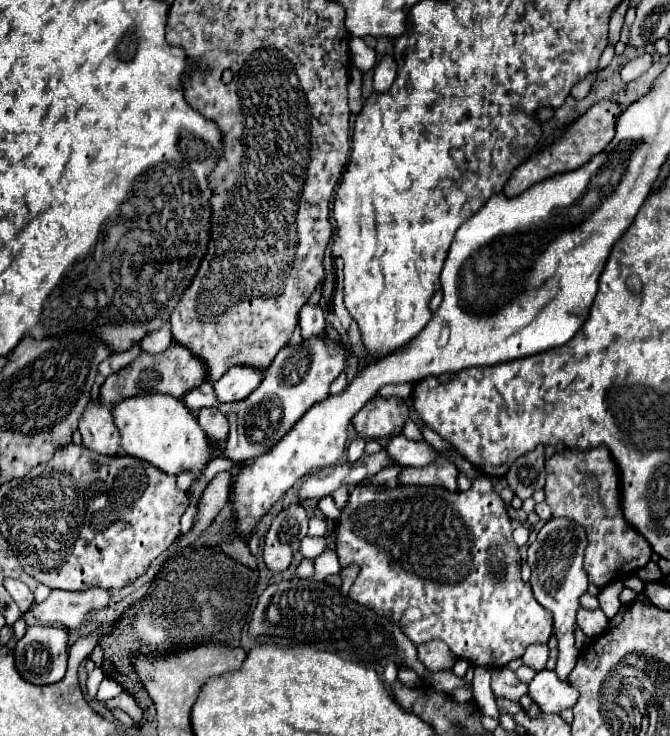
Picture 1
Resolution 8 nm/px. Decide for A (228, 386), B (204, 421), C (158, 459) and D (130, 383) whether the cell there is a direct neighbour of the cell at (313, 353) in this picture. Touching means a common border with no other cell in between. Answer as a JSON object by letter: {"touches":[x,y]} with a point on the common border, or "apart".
{"A":{"touches":[238,400]},"B":{"touches":[223,414]},"C":{"touches":[186,405]},"D":{"touches":[194,388]}}

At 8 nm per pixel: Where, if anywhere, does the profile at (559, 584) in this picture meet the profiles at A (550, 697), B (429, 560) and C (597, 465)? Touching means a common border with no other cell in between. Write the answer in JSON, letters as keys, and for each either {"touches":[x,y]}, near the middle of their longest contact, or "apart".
{"A":{"touches":[558,677]},"B":{"touches":[543,606]},"C":{"touches":[587,541]}}

